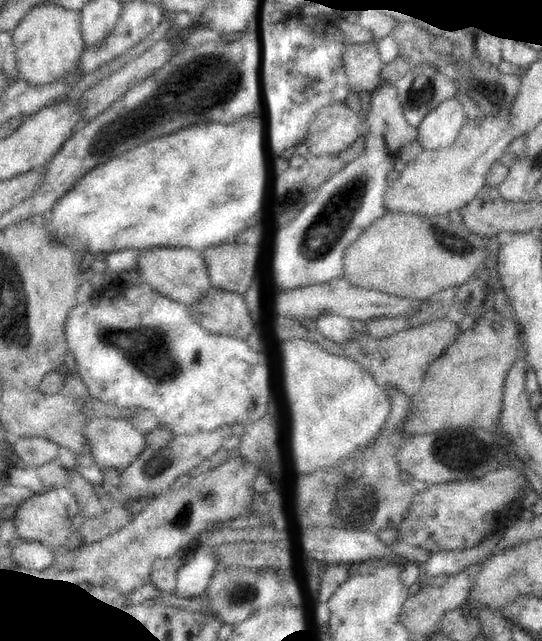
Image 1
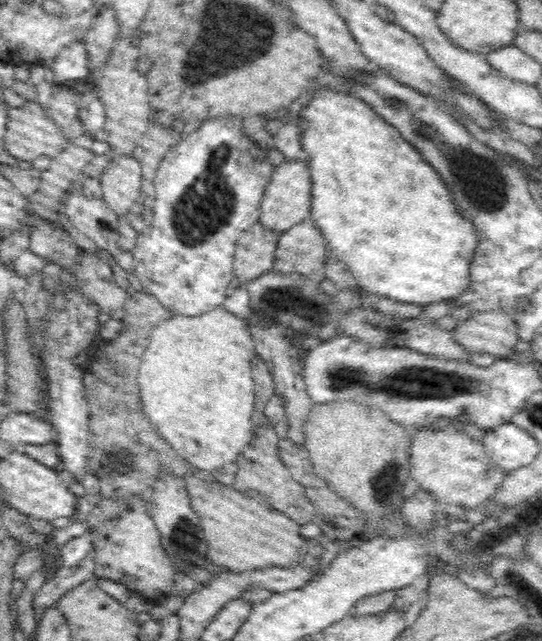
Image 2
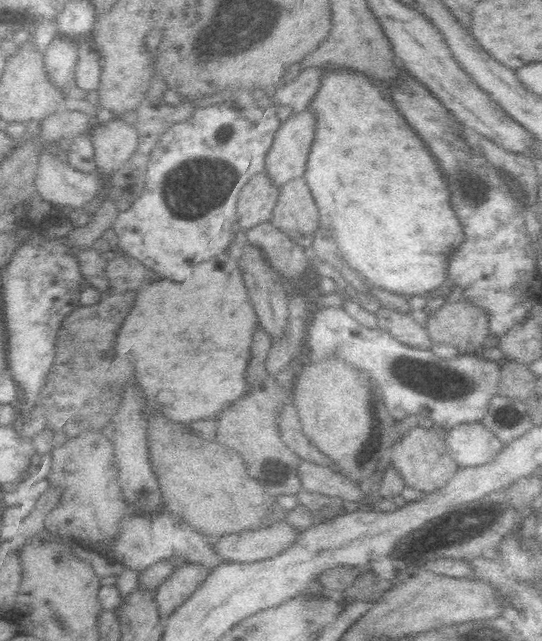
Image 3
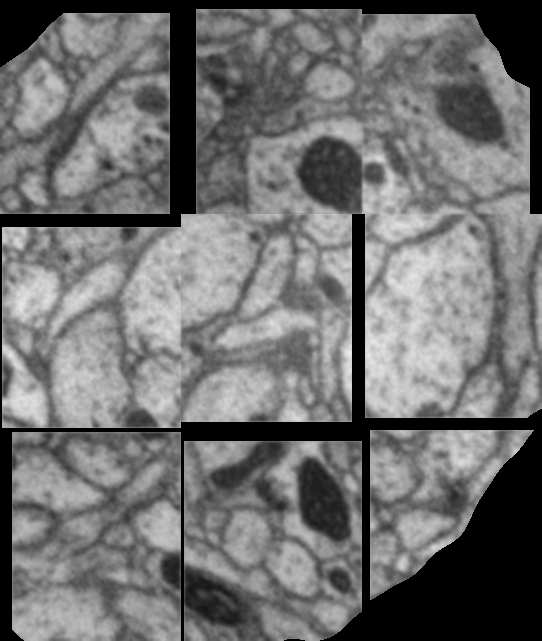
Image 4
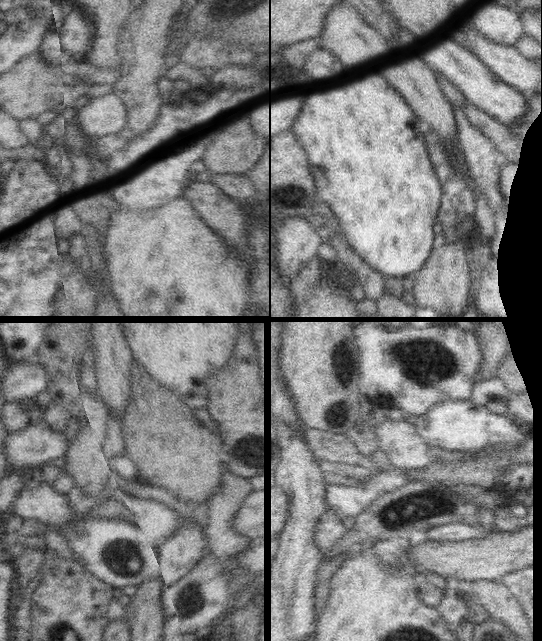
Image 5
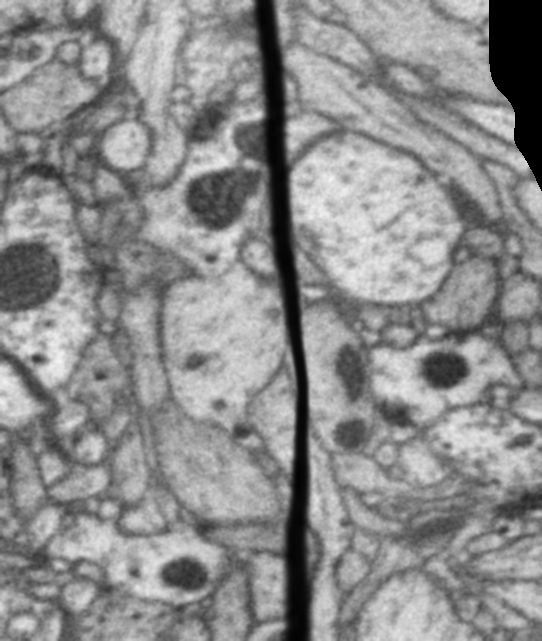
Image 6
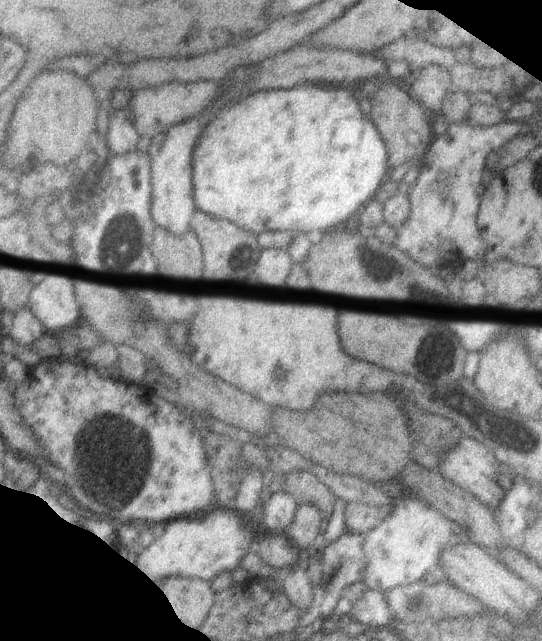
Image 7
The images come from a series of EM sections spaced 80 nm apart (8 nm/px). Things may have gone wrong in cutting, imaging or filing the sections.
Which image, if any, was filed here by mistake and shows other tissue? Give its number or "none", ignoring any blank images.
none

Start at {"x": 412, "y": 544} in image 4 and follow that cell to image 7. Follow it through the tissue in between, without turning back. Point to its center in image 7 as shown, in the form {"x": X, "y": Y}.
{"x": 430, "y": 84}

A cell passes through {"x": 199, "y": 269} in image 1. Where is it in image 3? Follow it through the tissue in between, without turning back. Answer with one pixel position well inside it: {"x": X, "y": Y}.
{"x": 289, "y": 156}

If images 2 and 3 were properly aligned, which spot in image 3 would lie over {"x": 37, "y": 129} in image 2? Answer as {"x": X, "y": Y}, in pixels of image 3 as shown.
{"x": 24, "y": 93}

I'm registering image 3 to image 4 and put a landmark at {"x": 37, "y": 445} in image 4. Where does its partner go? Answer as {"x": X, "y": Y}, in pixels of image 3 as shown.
{"x": 212, "y": 571}

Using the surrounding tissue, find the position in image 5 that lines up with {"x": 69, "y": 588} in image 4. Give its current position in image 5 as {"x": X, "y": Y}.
{"x": 340, "y": 603}

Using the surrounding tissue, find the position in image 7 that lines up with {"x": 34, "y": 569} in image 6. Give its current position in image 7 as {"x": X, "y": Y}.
{"x": 331, "y": 631}

